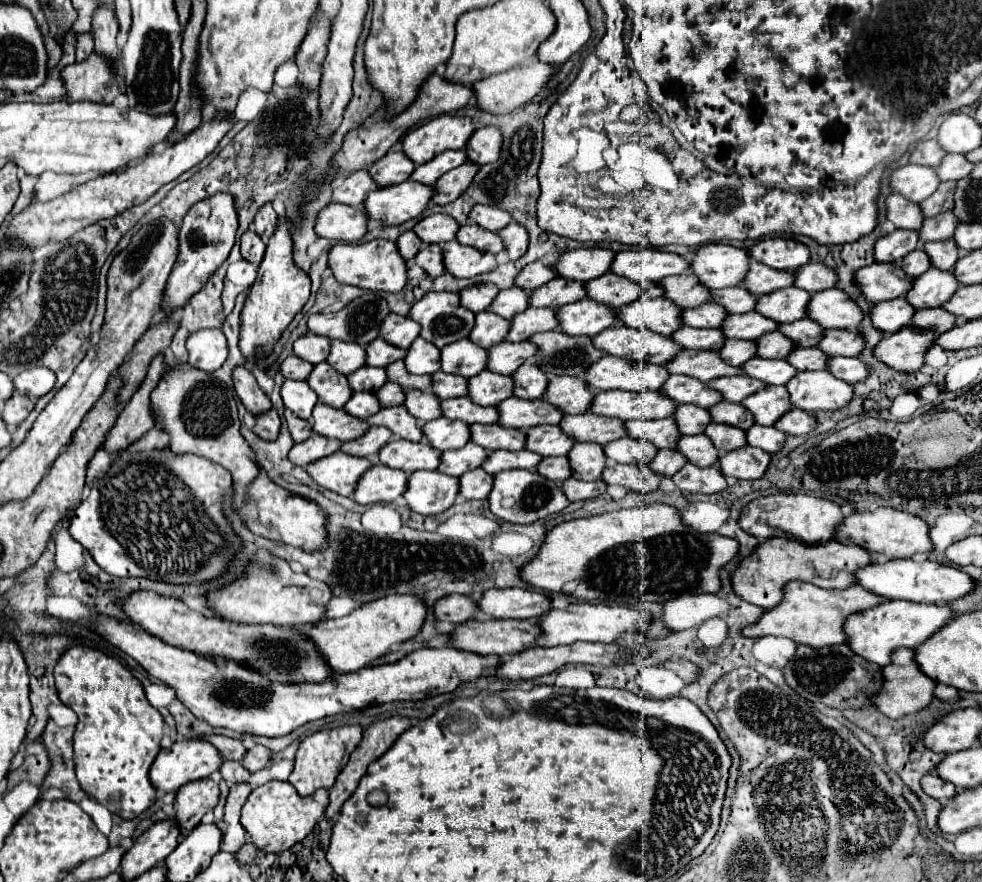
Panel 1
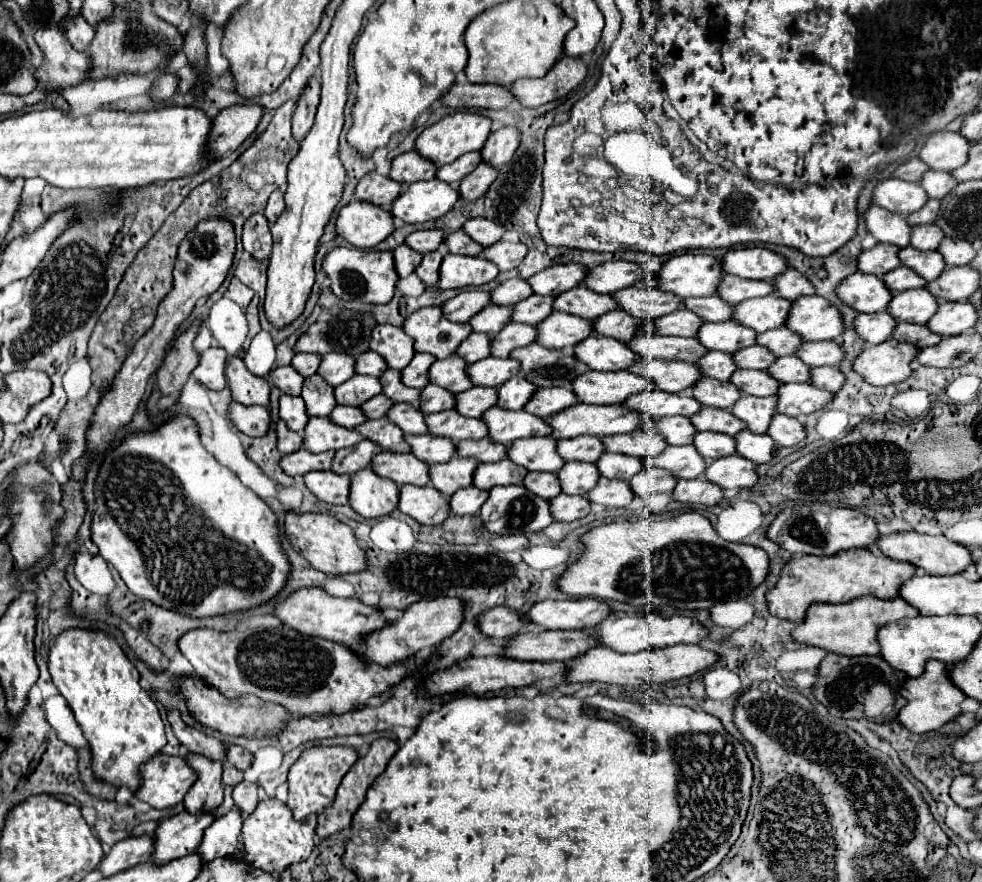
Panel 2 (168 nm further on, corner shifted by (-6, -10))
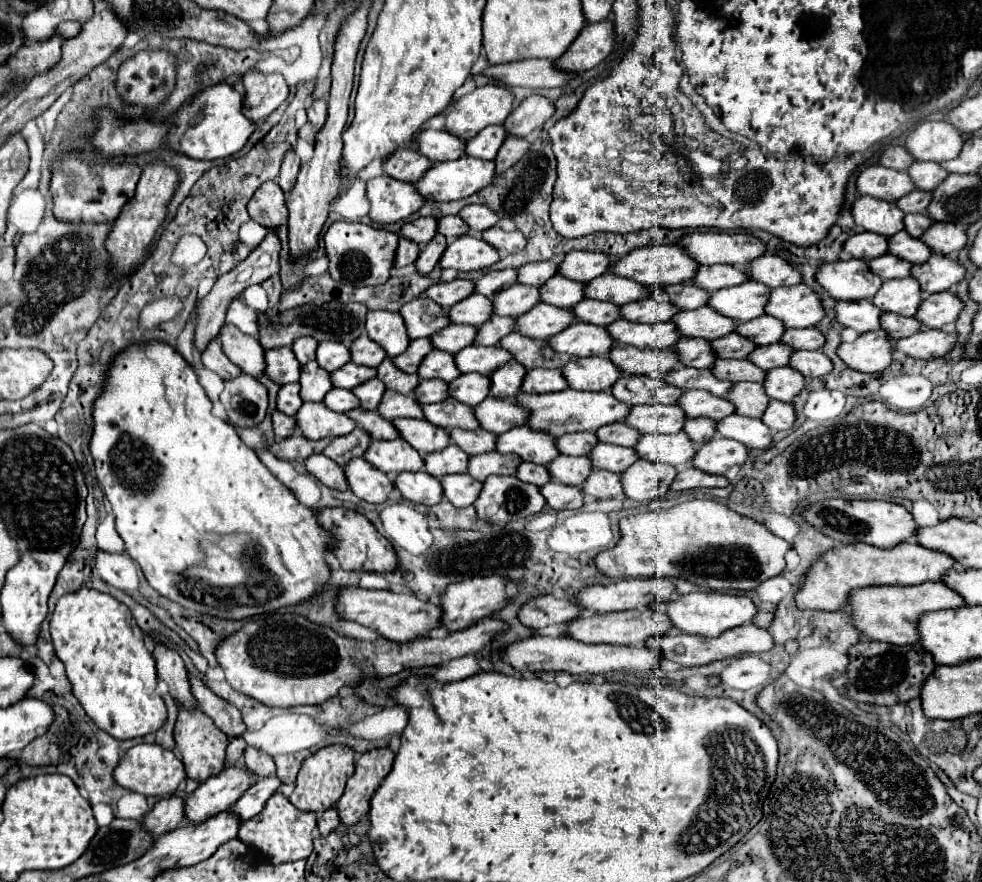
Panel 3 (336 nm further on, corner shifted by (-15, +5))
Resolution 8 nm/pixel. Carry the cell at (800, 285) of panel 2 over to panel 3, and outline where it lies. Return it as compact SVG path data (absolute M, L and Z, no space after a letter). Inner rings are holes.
M768 253L750 261L746 265L746 273L752 281L758 281L766 287L800 283L800 273L796 273L796 269L792 269L786 261L780 261L780 257L772 257Z

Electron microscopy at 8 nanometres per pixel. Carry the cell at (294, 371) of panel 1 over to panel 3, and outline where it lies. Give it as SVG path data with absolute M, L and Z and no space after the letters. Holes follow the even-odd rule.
M276 347L264 351L264 375L270 377L278 385L296 383L300 379L300 363L296 357L292 357L290 347Z

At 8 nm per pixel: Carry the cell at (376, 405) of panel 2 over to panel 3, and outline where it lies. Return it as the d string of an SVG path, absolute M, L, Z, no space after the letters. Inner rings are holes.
M372 377L372 381L366 381L366 383L358 385L356 389L352 389L352 393L360 399L360 407L366 411L374 411L378 407L384 391L386 391L384 383L376 377Z

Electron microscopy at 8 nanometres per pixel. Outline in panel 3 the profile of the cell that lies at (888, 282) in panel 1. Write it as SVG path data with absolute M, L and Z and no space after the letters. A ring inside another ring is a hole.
M838 259L822 265L816 271L816 281L836 301L870 301L870 297L876 295L876 289L880 289L880 279L870 273L864 261L856 259Z

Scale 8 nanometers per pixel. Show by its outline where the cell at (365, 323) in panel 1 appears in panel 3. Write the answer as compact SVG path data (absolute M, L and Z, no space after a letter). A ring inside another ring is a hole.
M324 303L324 305L300 305L288 311L278 313L278 323L274 325L270 319L270 313L258 313L258 339L264 349L272 347L282 347L282 345L292 345L298 337L314 337L316 341L326 341L334 339L344 345L350 345L356 337L364 333L364 317L366 317L364 305L360 303Z

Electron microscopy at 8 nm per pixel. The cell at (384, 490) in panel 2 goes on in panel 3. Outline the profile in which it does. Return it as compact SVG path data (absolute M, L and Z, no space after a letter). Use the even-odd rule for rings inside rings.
M362 457L348 461L344 465L344 475L352 493L368 503L384 503L394 489L392 479L386 473L372 469L372 465L366 465Z

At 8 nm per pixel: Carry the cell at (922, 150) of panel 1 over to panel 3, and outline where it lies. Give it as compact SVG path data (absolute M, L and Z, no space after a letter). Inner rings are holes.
M890 145L882 151L878 165L888 167L888 169L896 169L896 171L908 171L908 165L912 165L912 157L908 157L908 153L904 153L904 147L898 145Z

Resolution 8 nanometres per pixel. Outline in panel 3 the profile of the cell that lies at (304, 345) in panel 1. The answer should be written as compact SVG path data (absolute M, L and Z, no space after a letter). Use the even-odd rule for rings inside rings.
M300 337L300 339L294 341L292 351L294 351L296 359L300 361L300 365L304 365L304 363L308 363L308 361L314 359L314 355L316 355L316 345L318 345L318 343L312 341L312 337Z

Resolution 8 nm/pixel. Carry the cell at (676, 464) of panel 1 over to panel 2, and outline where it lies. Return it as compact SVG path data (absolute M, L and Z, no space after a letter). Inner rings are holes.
M645 468L637 476L633 476L629 484L637 496L647 498L657 492L671 492L677 482L675 476L663 468Z

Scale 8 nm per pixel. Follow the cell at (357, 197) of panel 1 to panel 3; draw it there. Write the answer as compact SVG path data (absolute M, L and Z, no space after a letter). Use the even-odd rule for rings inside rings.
M400 149L396 157L388 157L388 161L384 161L384 171L394 179L416 183L430 165L432 161L416 149Z

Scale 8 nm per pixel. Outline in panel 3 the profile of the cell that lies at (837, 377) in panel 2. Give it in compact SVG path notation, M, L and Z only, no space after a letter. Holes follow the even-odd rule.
M794 351L788 365L800 371L806 379L820 377L832 371L832 361L828 361L828 357L824 357L824 353L820 351Z

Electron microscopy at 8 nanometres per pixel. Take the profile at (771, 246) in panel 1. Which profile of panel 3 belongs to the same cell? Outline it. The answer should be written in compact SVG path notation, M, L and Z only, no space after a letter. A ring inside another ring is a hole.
M692 233L676 241L694 261L702 265L728 263L744 267L752 257L764 253L764 243L746 233Z

